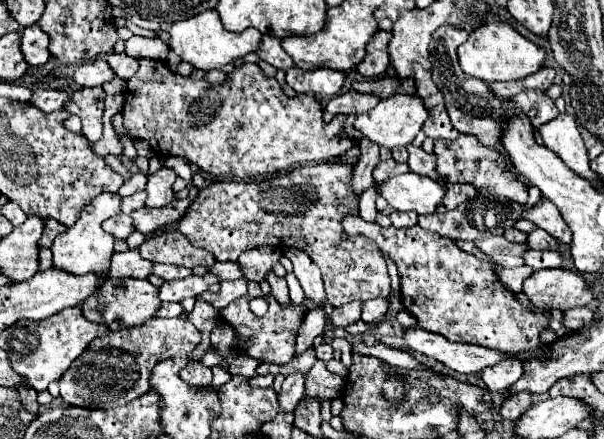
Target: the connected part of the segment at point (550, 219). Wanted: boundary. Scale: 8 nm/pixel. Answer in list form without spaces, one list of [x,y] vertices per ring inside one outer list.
[[[543,198],[537,206],[525,210],[525,220],[547,230],[557,242],[571,244],[571,230],[569,226],[565,226],[565,220],[561,218],[561,212],[557,210],[557,206],[553,206],[553,202]]]

